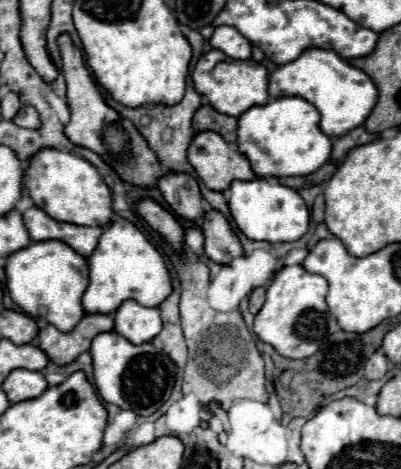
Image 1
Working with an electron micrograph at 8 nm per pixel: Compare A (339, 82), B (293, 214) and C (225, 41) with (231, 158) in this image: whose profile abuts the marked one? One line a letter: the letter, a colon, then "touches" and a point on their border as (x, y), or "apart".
A: apart
B: touches (240, 179)
C: apart

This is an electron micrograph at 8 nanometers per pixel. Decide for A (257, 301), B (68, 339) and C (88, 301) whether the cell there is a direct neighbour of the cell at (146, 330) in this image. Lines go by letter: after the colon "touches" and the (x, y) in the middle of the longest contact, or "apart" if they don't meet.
A: apart
B: touches (113, 321)
C: touches (133, 300)

